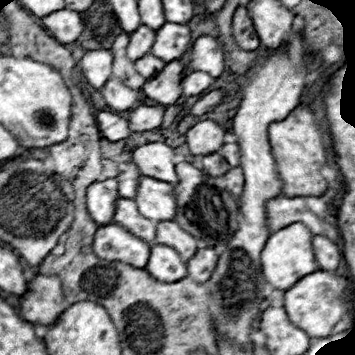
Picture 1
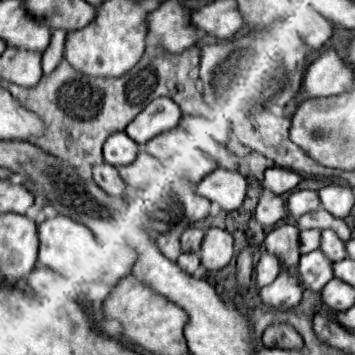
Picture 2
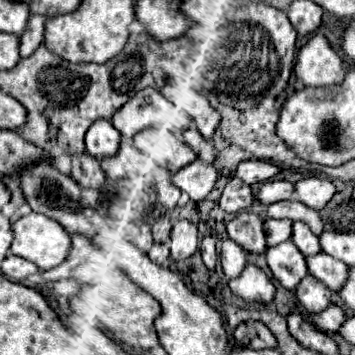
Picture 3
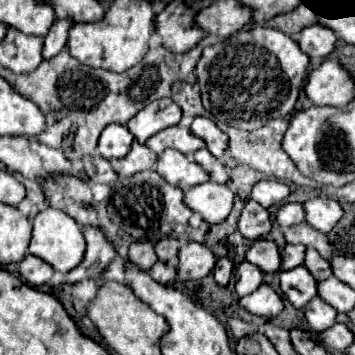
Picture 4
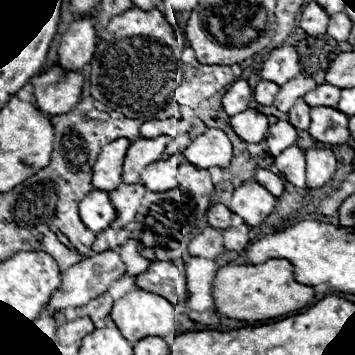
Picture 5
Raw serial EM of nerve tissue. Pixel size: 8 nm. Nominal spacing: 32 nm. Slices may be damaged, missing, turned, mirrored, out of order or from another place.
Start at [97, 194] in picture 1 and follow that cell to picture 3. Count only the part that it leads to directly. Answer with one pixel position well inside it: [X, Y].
[196, 106]

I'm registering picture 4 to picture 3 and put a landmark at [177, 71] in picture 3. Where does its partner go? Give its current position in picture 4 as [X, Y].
[187, 80]

